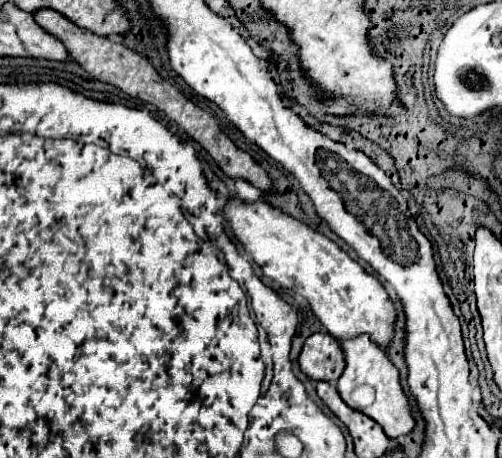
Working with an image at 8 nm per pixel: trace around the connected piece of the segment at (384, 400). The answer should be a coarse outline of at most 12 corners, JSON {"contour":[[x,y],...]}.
{"contour":[[366,335],[340,341],[346,369],[336,383],[350,393],[372,385],[376,401],[360,409],[390,439],[416,427],[400,373]]}

